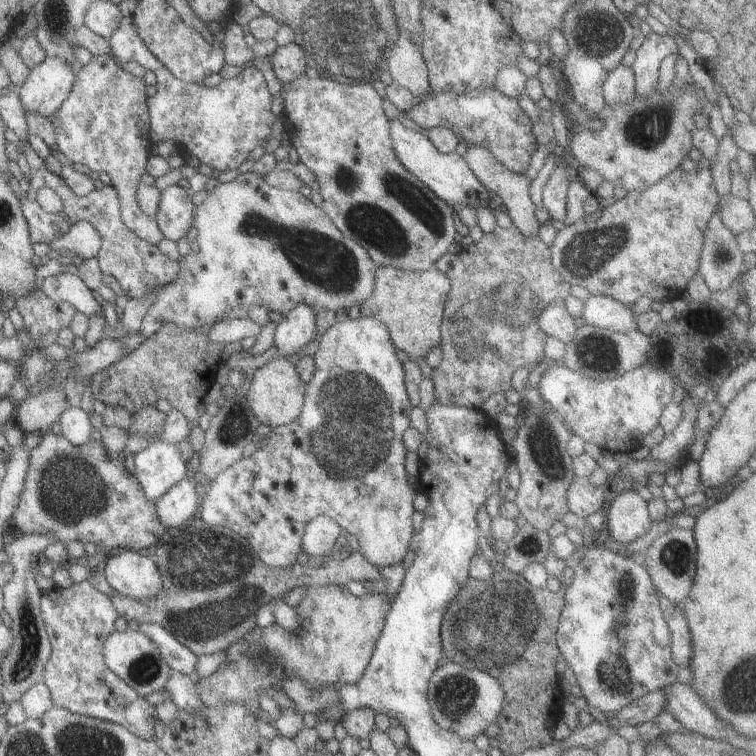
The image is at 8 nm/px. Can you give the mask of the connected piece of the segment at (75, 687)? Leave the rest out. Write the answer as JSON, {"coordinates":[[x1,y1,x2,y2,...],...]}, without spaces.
{"coordinates":[[88,579,73,583,68,588,55,586,52,590,41,593,40,604,45,622,45,628,51,641,52,652,44,664,43,682,50,690,52,702,57,707,67,708,74,714,107,720,125,726,134,736,150,740,154,736,156,708,145,697,140,696,121,678,114,675,106,666,102,651,106,639,115,631,114,624,120,618,116,606,110,597,96,590]]}

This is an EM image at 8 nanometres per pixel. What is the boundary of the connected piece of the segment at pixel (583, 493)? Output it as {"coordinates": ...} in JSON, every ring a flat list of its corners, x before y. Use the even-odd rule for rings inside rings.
{"coordinates":[[575,477,566,494,569,511,583,519,607,504,602,488,592,486,587,477]]}

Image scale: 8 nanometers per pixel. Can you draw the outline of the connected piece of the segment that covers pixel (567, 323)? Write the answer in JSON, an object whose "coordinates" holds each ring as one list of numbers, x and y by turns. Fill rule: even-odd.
{"coordinates":[[556,299,550,302,539,313,538,326,548,337,554,337,568,344,574,340,578,325,575,318,566,310,564,299]]}

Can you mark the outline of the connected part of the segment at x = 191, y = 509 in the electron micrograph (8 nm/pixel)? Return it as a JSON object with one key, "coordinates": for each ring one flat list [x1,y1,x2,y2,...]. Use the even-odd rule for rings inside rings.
{"coordinates":[[186,476,155,502,158,520,170,533,179,531,198,514,200,503,194,482]]}

